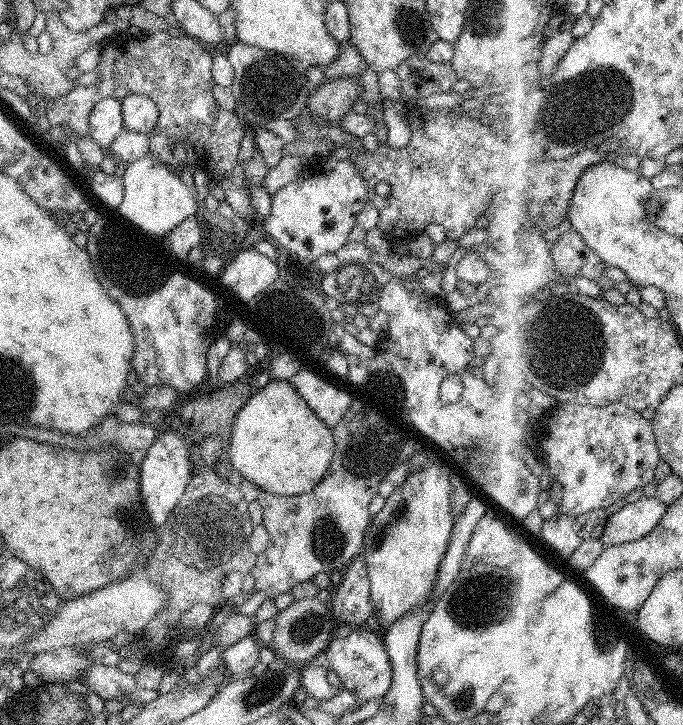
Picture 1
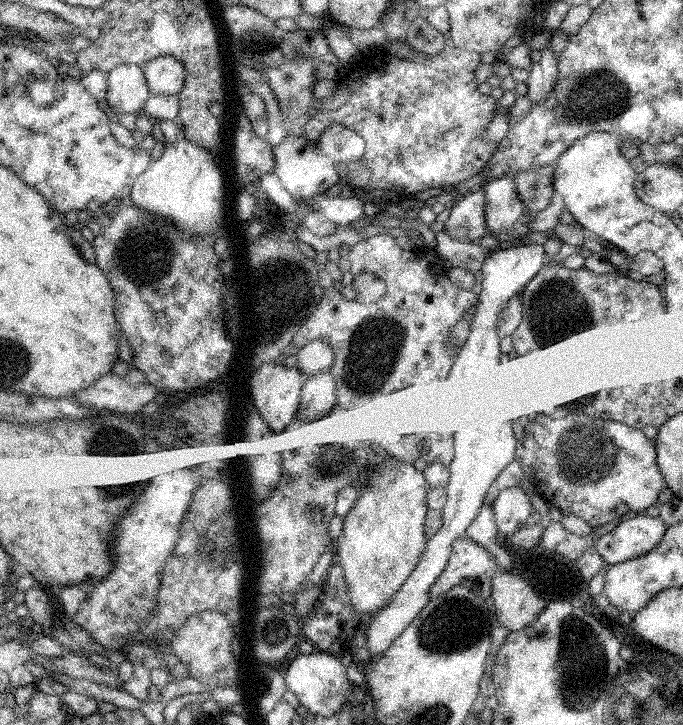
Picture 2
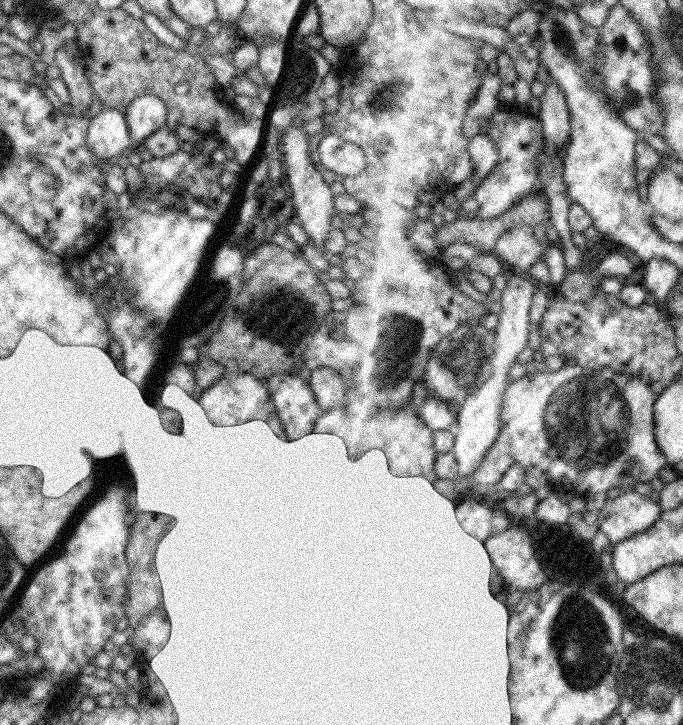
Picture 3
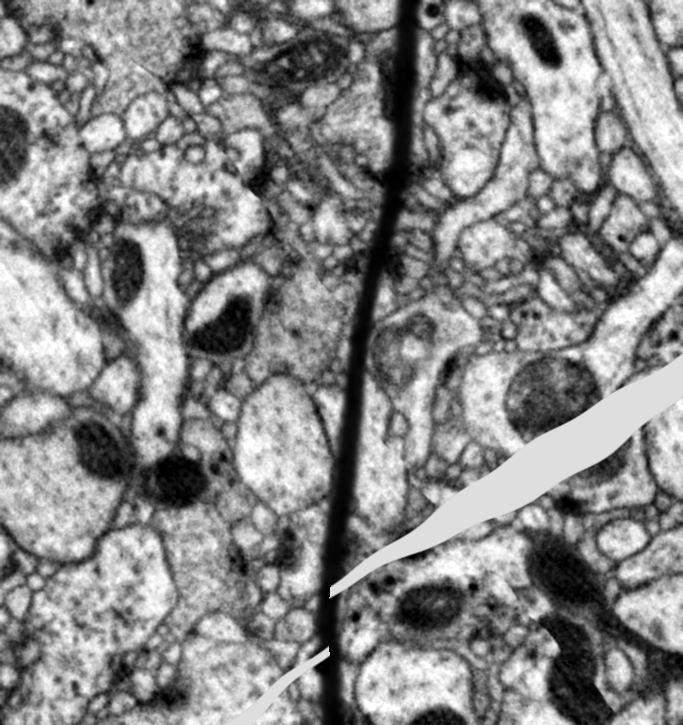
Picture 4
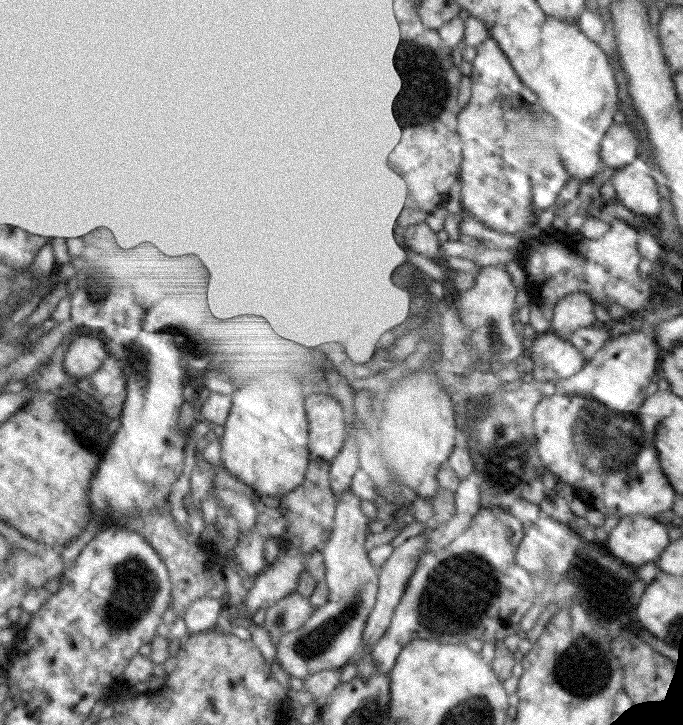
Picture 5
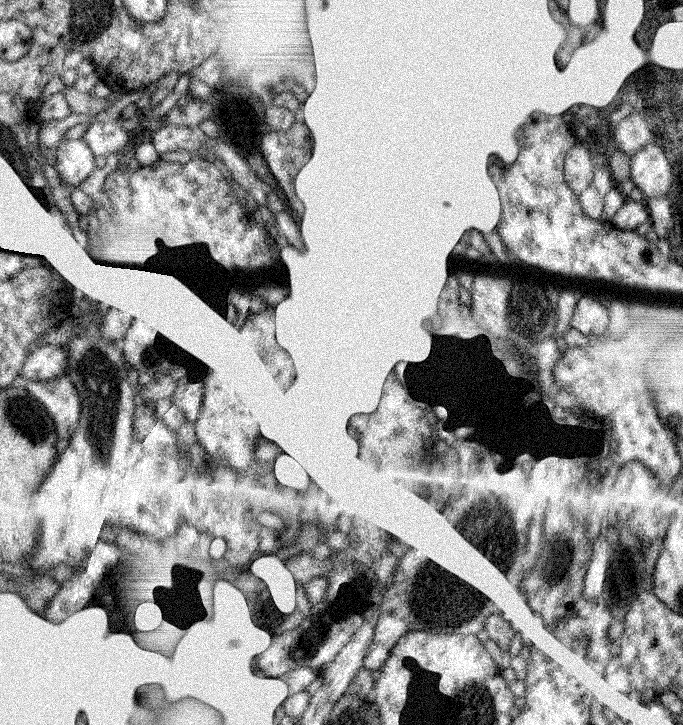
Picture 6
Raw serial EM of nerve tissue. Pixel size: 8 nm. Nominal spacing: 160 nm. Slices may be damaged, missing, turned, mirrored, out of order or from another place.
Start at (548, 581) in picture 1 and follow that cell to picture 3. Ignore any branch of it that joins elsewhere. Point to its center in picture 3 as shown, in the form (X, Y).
(512, 552)

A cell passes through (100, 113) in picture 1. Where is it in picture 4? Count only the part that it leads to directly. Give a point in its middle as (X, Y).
(104, 134)

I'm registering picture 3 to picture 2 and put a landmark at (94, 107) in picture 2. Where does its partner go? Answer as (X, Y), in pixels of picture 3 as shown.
(86, 137)

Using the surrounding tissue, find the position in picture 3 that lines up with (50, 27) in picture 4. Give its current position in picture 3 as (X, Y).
(41, 34)

